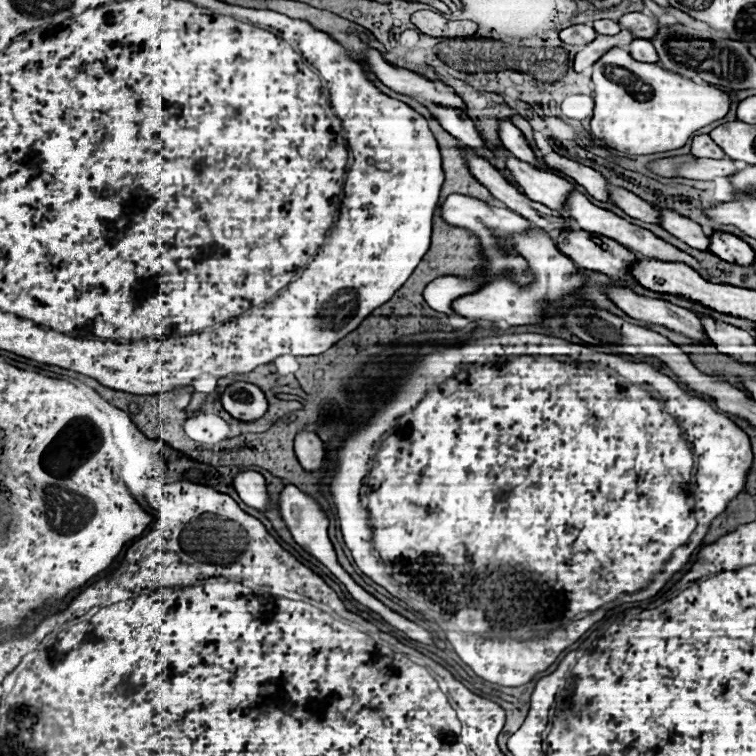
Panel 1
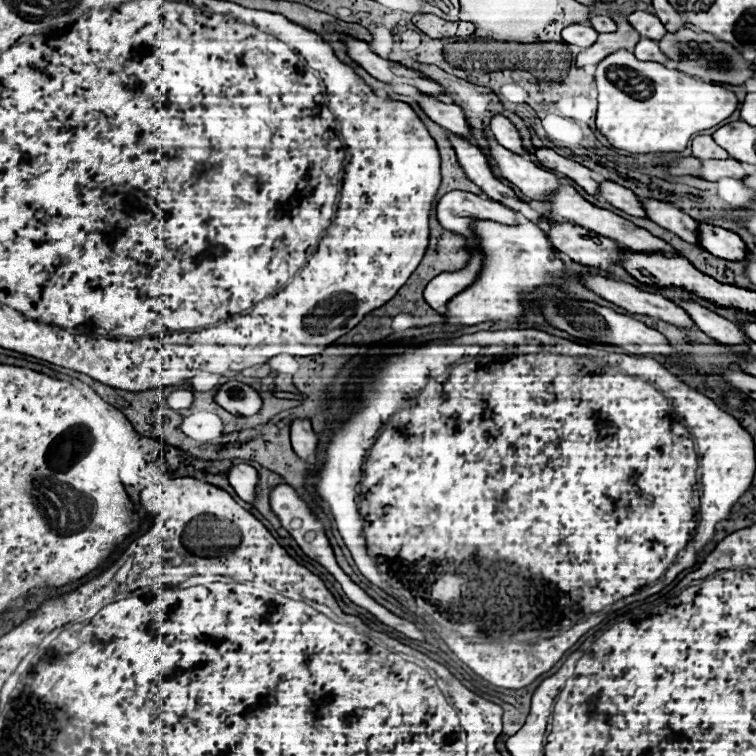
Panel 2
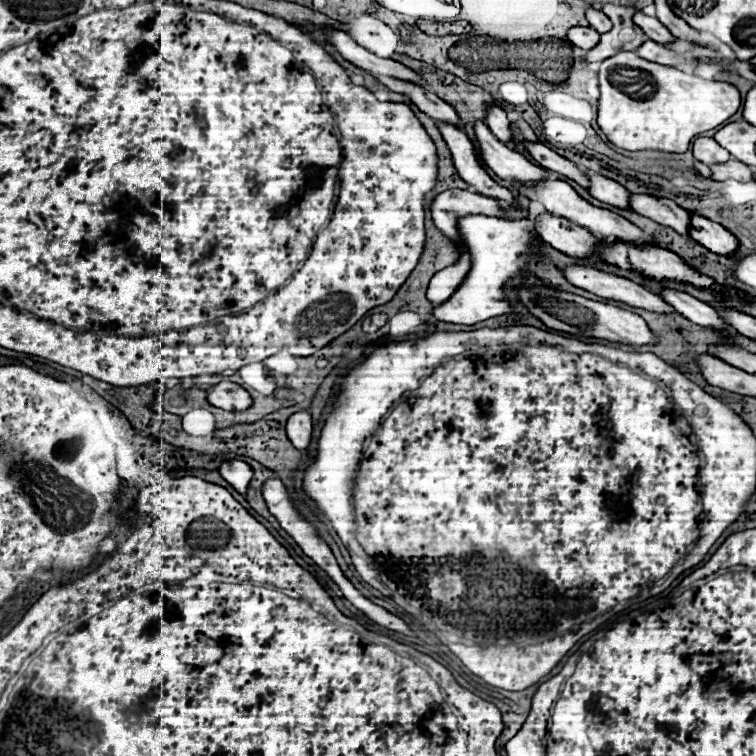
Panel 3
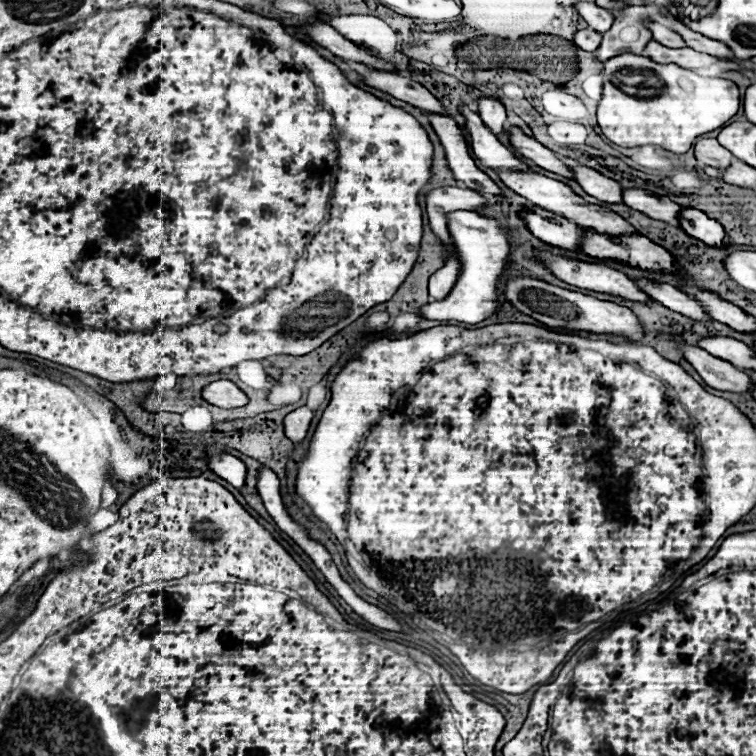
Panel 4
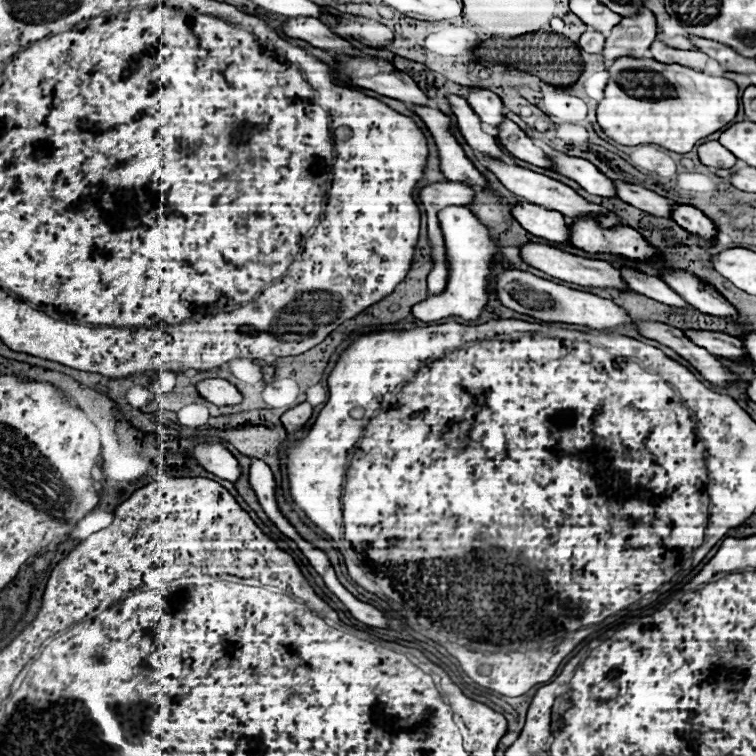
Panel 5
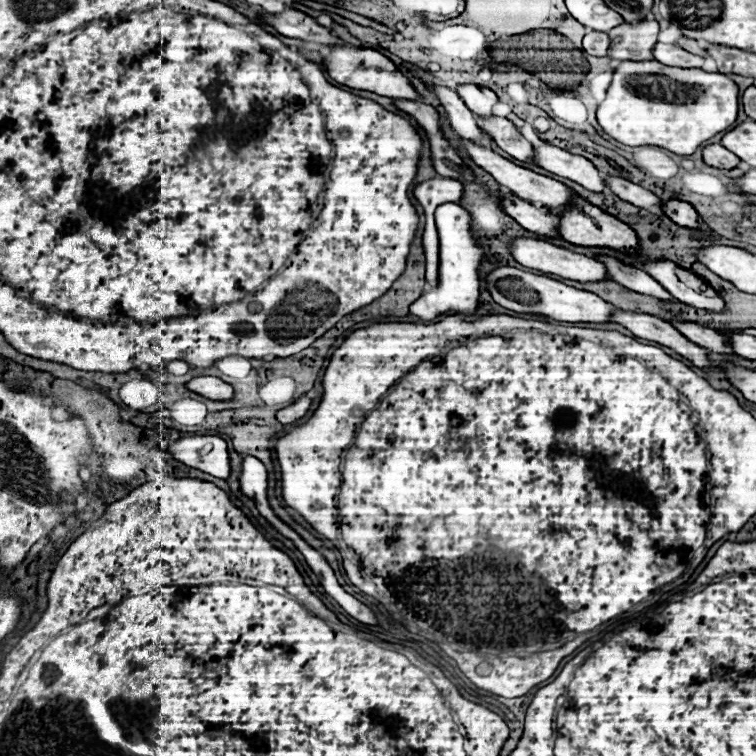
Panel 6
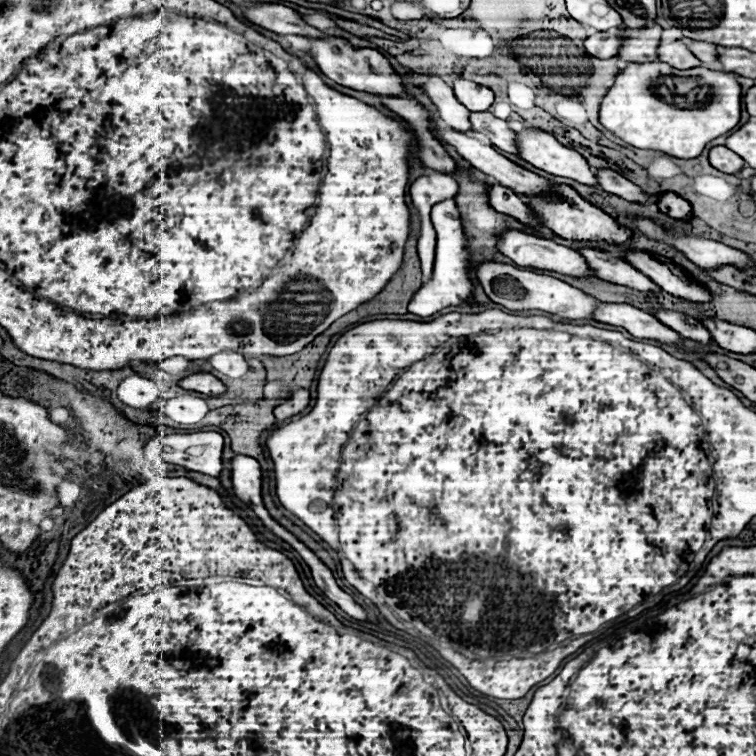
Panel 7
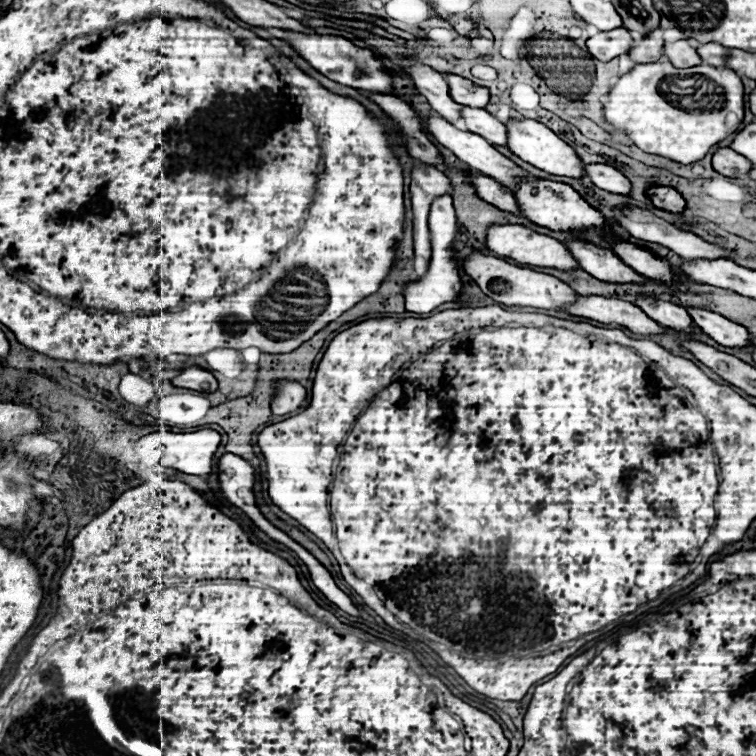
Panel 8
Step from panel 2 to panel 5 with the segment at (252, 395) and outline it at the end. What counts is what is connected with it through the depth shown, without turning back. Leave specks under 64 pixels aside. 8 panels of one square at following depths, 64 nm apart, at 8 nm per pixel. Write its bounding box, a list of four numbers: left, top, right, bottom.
[196,378,242,406]

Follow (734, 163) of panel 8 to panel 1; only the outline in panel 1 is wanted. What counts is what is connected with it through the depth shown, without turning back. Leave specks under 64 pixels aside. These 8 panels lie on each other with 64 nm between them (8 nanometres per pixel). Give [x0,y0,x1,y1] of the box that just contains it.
[692,134,724,158]

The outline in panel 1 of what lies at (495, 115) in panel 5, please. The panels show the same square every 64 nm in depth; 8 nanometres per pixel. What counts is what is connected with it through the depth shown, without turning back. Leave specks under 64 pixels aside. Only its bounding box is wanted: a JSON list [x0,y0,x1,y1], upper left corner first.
[500,122,540,168]

